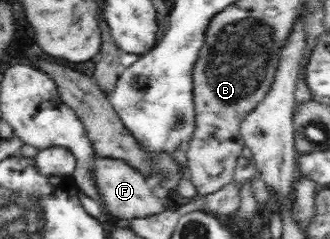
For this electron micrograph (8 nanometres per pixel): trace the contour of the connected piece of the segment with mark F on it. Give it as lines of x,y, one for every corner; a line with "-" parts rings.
95,158
91,169
94,169
94,182
98,186
99,197
102,198
103,205
107,207
111,216
131,221
137,218
151,218
171,209
167,202
152,193
144,178
123,159

